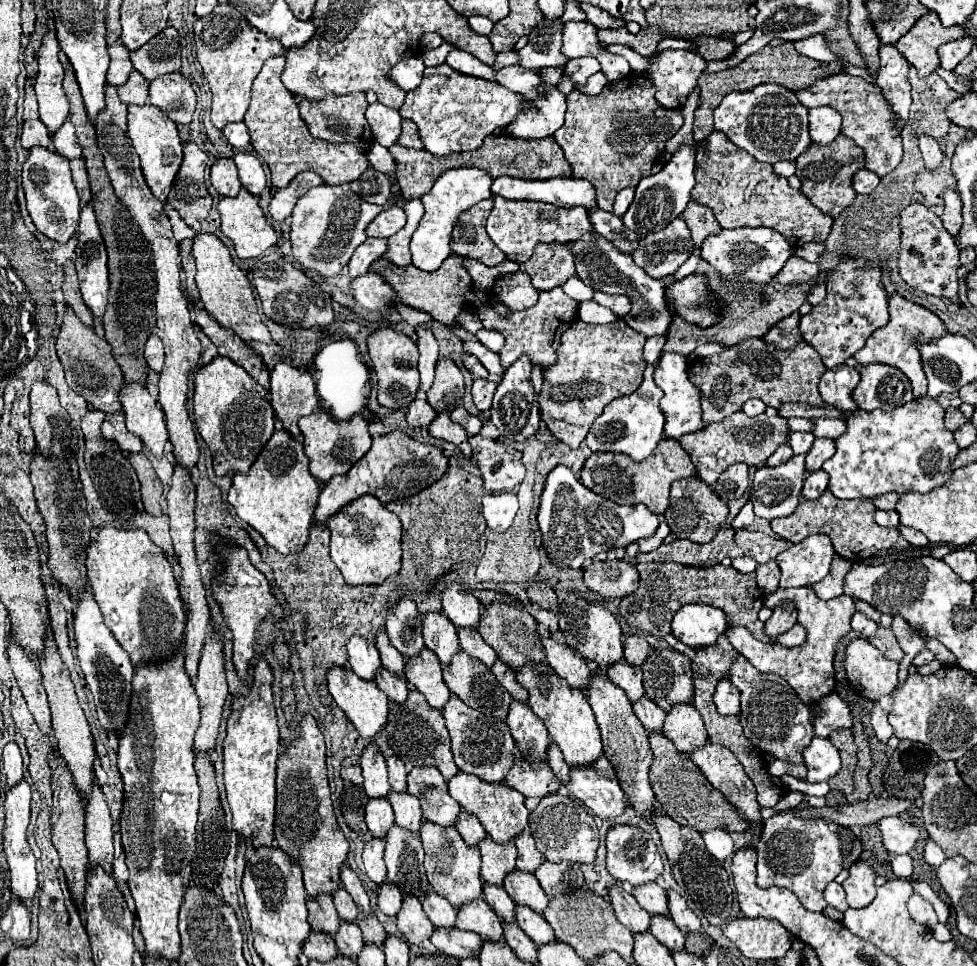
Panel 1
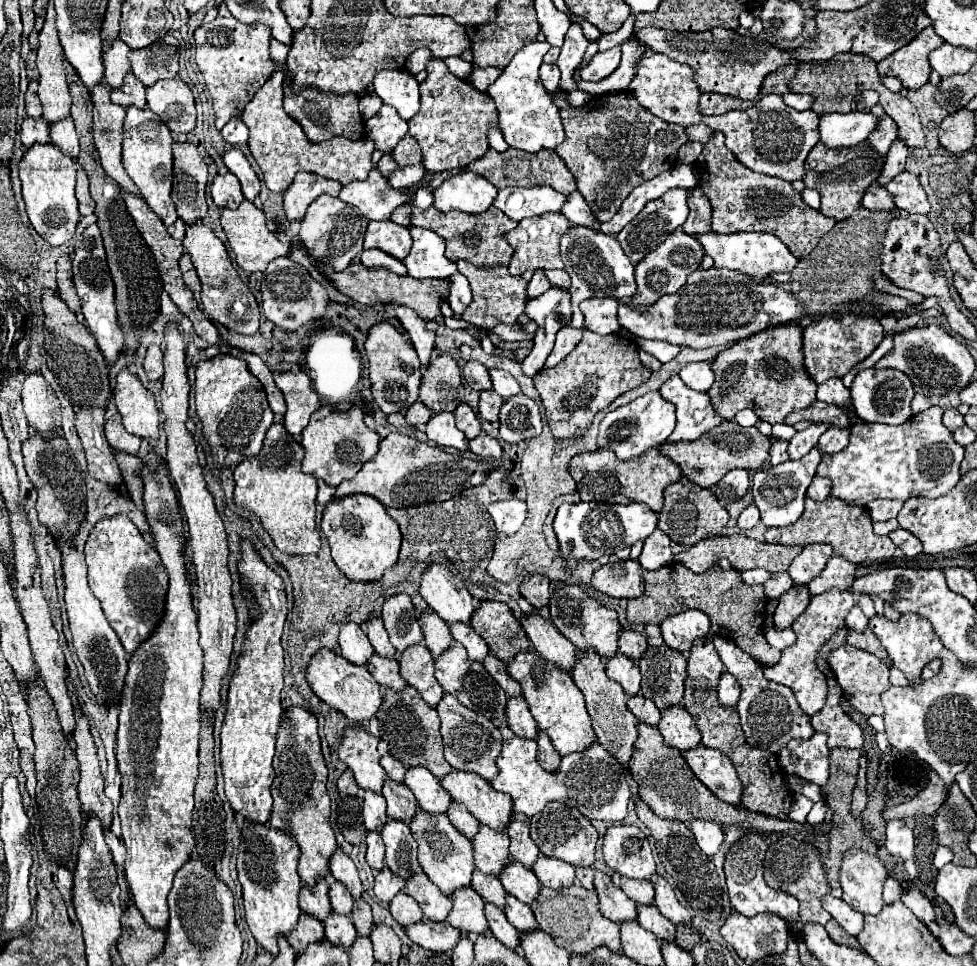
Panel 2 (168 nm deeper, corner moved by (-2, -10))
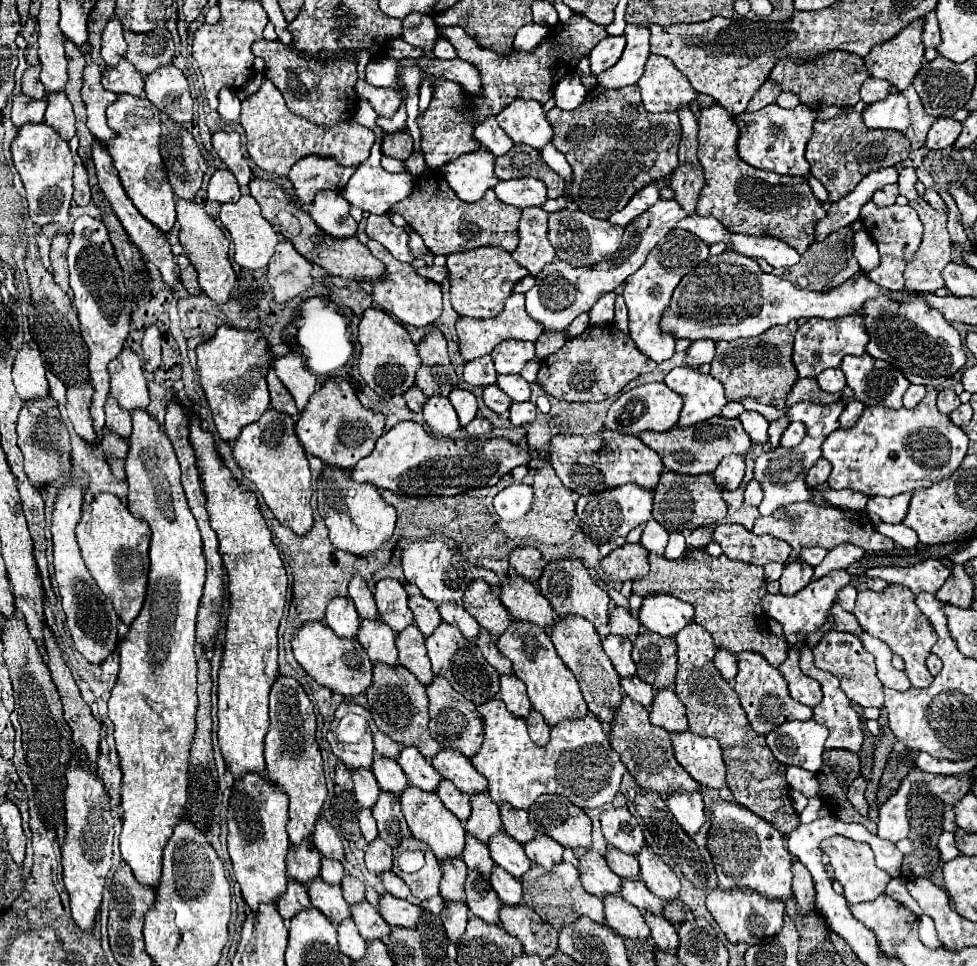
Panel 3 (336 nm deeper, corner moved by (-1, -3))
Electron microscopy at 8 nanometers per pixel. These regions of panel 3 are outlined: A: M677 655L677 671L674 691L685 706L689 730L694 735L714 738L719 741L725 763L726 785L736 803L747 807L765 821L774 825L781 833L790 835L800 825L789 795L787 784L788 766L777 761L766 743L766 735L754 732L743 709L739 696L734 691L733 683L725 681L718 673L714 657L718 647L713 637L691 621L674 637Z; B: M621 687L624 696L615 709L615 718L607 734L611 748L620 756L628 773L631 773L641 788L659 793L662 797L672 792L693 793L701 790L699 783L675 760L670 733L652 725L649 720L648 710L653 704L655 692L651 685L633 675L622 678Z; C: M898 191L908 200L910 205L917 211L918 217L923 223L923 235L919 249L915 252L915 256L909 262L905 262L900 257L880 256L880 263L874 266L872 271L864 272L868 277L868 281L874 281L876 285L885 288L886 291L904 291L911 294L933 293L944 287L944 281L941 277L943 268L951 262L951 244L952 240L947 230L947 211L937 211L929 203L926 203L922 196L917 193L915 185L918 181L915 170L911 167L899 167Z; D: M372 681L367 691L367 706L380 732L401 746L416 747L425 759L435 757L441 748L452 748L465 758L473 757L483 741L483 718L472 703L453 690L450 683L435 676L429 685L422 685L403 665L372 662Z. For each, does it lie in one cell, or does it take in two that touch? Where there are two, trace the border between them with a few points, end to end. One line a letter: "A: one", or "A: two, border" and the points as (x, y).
A: one
B: two, border (624, 694), (639, 702), (647, 710)
C: two, border (906, 262), (903, 272), (903, 285), (906, 292)
D: two, border (426, 685), (425, 692), (428, 704), (427, 728), (430, 736), (442, 747)

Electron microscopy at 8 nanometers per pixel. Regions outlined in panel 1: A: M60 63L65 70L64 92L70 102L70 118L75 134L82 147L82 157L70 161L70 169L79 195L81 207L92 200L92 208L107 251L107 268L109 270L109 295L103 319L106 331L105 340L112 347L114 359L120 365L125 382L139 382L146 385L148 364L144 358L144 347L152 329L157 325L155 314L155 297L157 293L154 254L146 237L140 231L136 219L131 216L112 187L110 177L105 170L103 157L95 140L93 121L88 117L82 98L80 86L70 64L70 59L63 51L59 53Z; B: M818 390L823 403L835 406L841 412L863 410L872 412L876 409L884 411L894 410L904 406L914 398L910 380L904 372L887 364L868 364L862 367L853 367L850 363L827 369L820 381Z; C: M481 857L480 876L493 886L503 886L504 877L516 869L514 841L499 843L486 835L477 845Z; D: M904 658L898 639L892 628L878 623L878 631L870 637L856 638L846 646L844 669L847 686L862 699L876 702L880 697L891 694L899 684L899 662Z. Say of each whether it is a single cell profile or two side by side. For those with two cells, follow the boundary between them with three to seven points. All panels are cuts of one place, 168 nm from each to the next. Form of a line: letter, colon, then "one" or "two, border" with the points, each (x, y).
A: two, border (82, 156), (88, 176), (91, 199)
B: two, border (858, 367), (859, 379), (852, 391), (853, 400), (858, 409)
C: one
D: two, border (866, 639), (889, 659), (898, 662)

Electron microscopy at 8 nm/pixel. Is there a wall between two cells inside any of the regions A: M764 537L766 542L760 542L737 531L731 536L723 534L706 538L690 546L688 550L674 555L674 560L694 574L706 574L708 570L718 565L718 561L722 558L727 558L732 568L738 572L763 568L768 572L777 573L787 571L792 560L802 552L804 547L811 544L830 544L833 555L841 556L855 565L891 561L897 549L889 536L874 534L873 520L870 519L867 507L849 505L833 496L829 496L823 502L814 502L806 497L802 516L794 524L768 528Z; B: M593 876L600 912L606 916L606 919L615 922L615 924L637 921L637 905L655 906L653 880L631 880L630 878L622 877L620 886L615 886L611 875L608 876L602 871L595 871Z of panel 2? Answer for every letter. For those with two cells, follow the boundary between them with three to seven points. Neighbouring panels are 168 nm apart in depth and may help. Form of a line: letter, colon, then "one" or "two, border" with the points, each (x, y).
A: two, border (766, 542), (777, 542), (789, 546), (798, 545), (802, 548)
B: two, border (619, 886), (628, 896), (637, 904)

